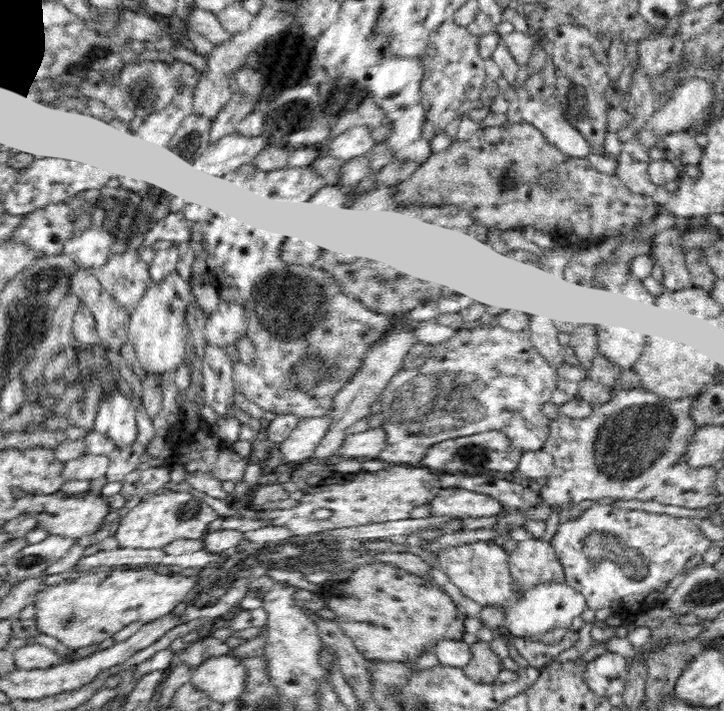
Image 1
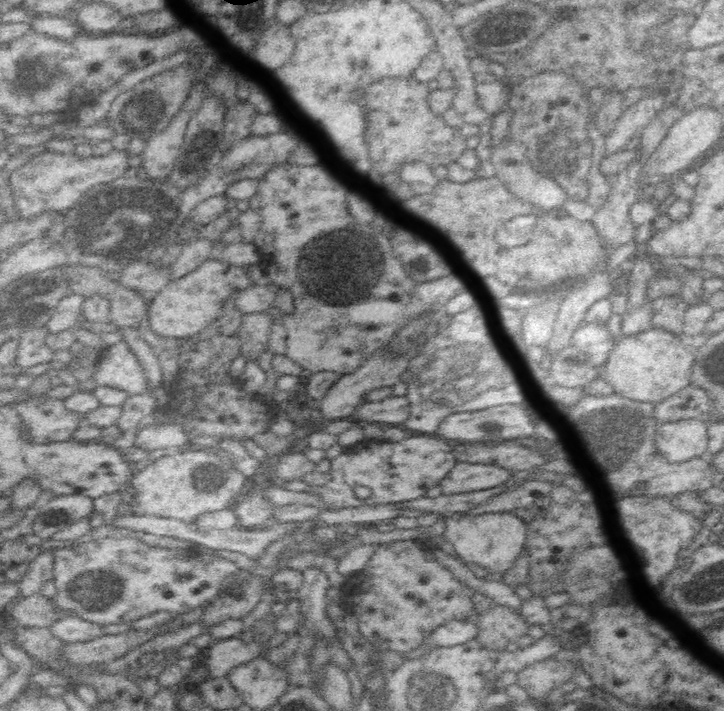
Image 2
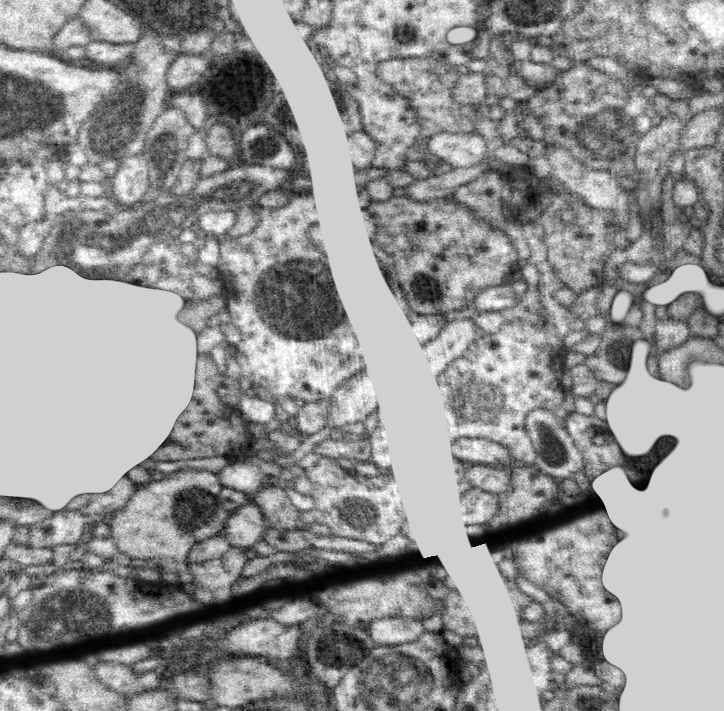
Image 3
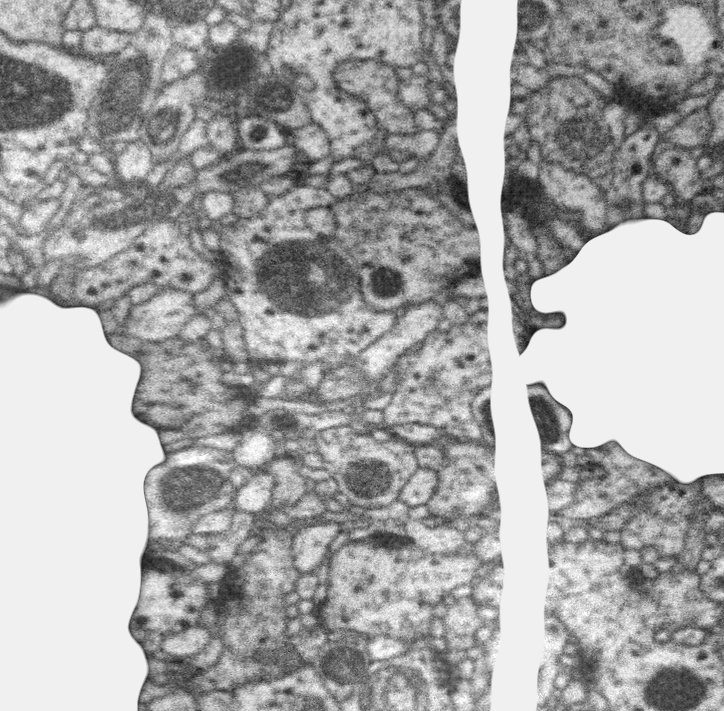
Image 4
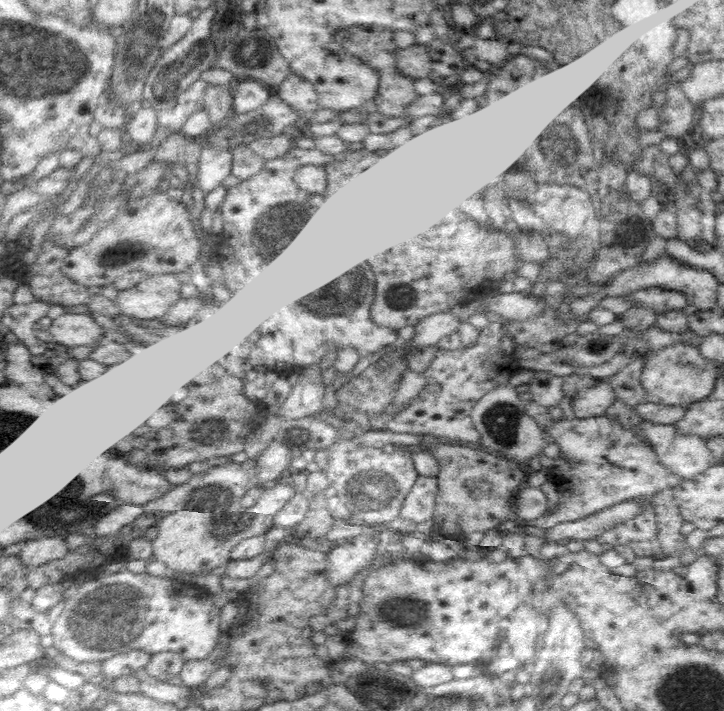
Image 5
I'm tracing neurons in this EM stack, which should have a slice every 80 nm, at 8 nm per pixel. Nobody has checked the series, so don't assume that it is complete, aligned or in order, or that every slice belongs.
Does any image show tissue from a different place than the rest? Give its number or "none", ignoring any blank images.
none

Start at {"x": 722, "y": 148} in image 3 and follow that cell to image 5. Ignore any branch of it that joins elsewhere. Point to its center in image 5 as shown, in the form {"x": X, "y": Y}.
{"x": 708, "y": 80}

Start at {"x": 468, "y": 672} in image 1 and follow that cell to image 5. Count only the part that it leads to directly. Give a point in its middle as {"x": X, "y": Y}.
{"x": 522, "y": 631}

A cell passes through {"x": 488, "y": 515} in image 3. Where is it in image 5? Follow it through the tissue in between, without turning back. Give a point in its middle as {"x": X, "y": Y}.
{"x": 420, "y": 504}

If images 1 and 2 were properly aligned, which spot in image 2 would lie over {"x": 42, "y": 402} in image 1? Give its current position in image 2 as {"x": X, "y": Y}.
{"x": 40, "y": 365}

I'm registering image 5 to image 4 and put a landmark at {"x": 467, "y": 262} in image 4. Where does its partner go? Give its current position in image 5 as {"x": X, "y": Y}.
{"x": 482, "y": 283}

